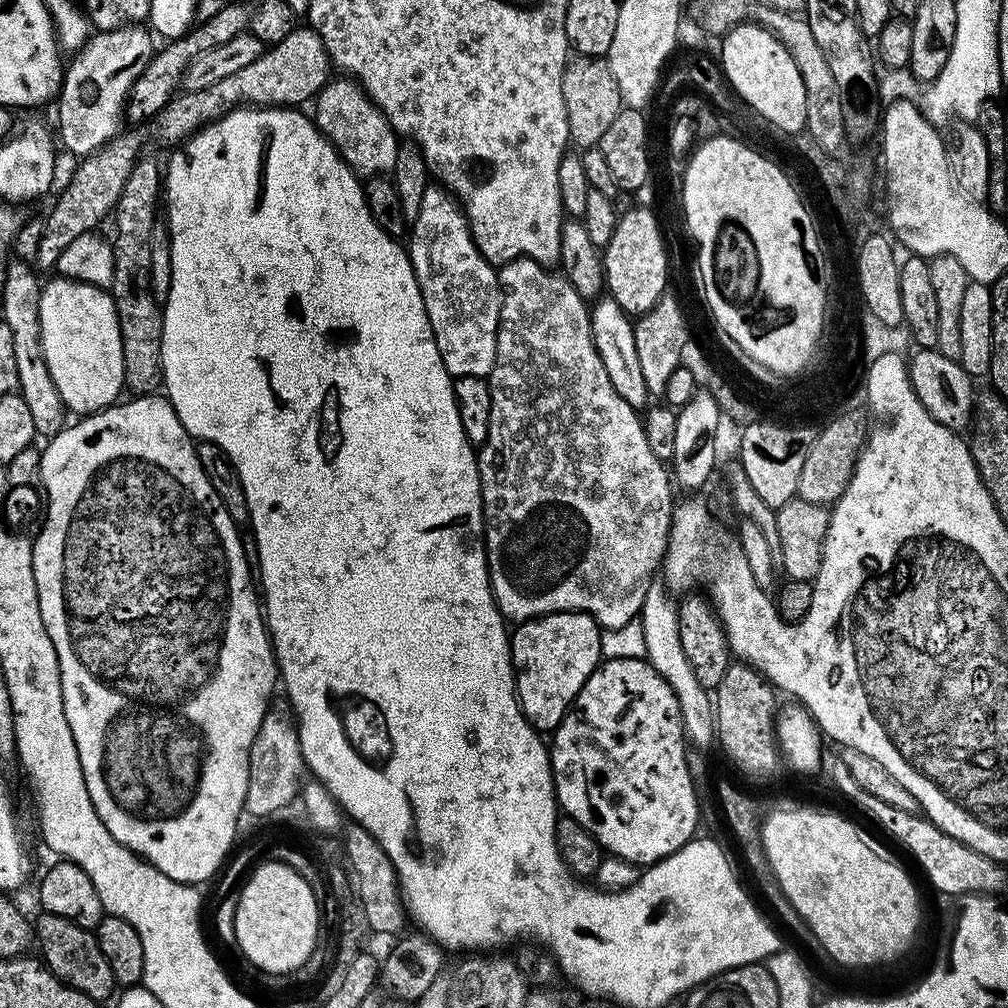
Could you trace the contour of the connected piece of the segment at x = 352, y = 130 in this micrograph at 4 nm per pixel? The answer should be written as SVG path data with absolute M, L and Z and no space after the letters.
M352 78L329 79L314 97L316 126L336 147L336 152L348 164L348 169L361 178L382 176L392 172L398 158L401 141L382 114L382 110L364 92L364 87Z

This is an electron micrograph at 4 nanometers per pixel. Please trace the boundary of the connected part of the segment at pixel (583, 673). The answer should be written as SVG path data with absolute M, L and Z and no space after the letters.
M576 611L552 612L548 616L517 623L515 628L511 633L510 643L520 709L537 732L555 733L568 709L575 705L576 695L580 693L590 674L602 663L602 629L593 616Z

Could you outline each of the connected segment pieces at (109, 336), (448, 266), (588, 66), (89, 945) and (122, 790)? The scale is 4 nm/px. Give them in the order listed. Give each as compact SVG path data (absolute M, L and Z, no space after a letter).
M55 279L41 287L38 302L44 361L69 413L101 412L121 399L125 387L123 339L115 302L105 289L83 280Z
M430 186L422 194L418 218L411 221L410 235L406 240L406 251L412 260L412 269L430 318L432 333L442 354L442 362L451 376L488 377L496 365L496 335L500 325L500 277L497 269L489 264L478 250L472 237L468 220L460 201L443 186Z
M577 55L569 59L562 78L562 98L566 102L568 139L580 150L599 145L602 134L618 118L622 107L618 82L614 82L607 59L598 56Z
M41 911L39 915L34 920L34 940L38 948L40 944L38 956L44 967L53 972L66 987L86 994L86 998L97 1002L111 1001L118 985L114 970L110 970L110 962L106 962L106 954L102 954L98 946L95 931L78 926L66 918L58 918L58 914Z
M124 696L124 704L104 720L104 736L100 736L100 776L104 776L104 788L108 788L108 796L112 796L112 804L124 812L124 816L132 816L132 820L140 820L140 824L168 824L168 820L180 820L180 816L188 816L188 808L196 804L196 796L200 796L200 784L204 784L204 764L208 764L208 732L184 712L184 704L164 704L160 696Z

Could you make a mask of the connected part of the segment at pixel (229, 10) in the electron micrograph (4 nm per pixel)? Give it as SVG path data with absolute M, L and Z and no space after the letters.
M230 2L214 18L197 23L188 29L184 35L176 40L165 43L165 48L155 53L152 61L142 70L142 74L134 82L126 101L126 116L131 120L151 121L174 96L177 95L178 87L181 85L184 71L186 71L190 61L201 52L206 52L210 48L222 46L224 42L230 42L236 36L245 35L250 28L250 8L249 5L236 4Z

